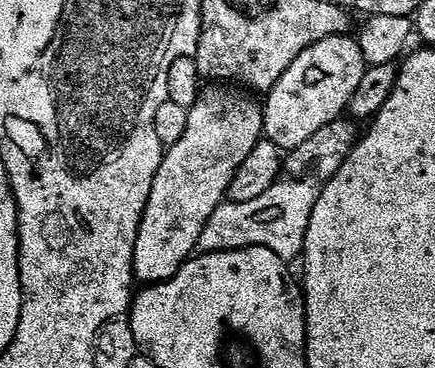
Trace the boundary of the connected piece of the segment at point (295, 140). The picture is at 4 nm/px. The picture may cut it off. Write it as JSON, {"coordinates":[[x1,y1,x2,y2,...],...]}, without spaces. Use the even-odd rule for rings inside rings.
{"coordinates":[[337,36,335,38,323,38,310,48,306,48,290,64,290,68,278,80,278,84,272,90,267,91,268,102,263,103,264,109,264,133,263,137,274,145,280,147,281,151,297,150,306,140,314,136,326,124,341,121,345,117,350,100,358,92,358,84,362,84,362,76,366,69,366,63,359,41,352,36]]}

